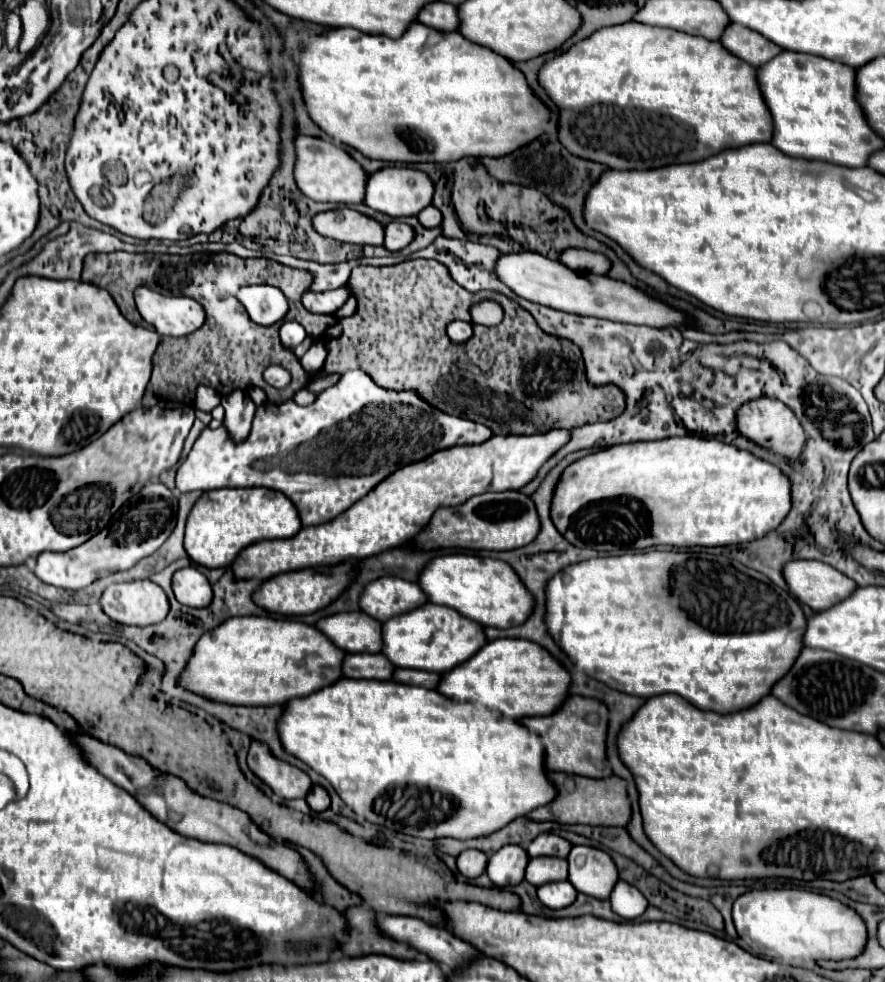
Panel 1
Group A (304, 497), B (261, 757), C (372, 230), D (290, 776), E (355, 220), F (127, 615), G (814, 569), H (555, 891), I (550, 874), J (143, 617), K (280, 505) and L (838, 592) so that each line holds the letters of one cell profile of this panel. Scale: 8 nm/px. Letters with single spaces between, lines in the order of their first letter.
A
B D
C E
F J
G L
H
I
K

